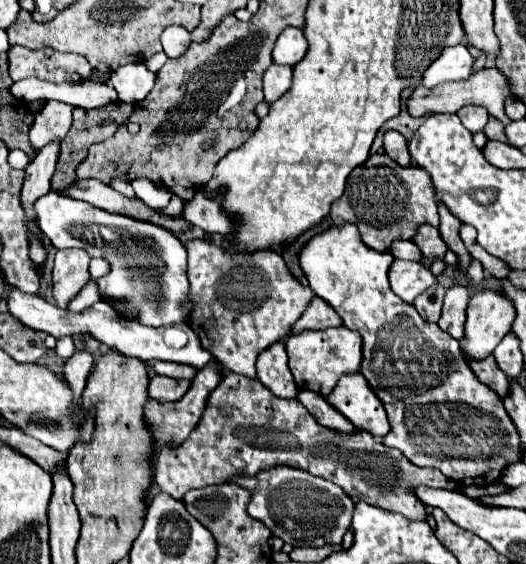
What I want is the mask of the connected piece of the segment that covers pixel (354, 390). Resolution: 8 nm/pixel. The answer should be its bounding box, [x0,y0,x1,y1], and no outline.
[326,374,390,438]

